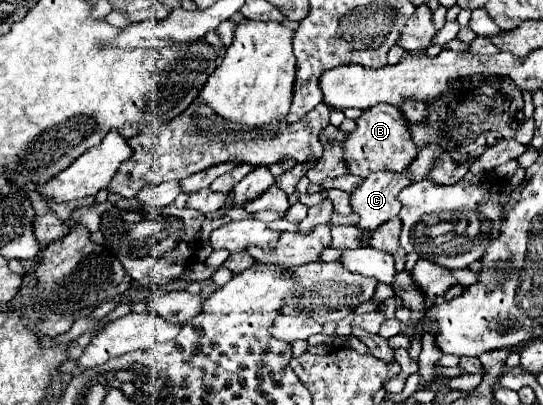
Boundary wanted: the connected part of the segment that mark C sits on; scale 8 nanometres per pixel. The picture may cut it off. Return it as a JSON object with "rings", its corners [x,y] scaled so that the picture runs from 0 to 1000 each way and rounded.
{"rings":[[[713,420],[680,430],[646,484],[646,509],[665,533],[661,563],[687,573],[698,553],[731,533],[738,519],[731,484],[750,454],[757,454],[750,420],[727,430]]]}

